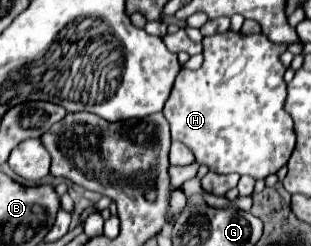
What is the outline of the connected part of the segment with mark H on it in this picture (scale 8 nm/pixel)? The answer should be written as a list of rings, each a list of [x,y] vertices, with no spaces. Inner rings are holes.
[[[228,30],[224,34],[206,36],[202,46],[204,64],[198,70],[180,70],[162,110],[172,126],[172,140],[186,144],[194,152],[196,162],[206,164],[216,174],[236,172],[254,176],[254,180],[264,180],[268,174],[276,174],[294,150],[294,122],[284,110],[286,82],[282,76],[286,68],[280,62],[280,54],[288,50],[288,44],[274,44],[262,34]]]

